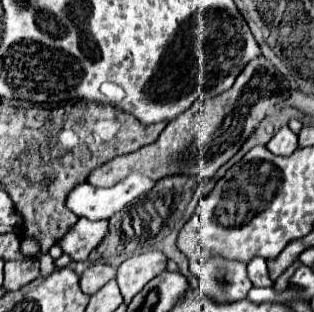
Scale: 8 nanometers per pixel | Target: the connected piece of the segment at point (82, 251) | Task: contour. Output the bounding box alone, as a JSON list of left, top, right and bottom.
[58,218,108,261]

